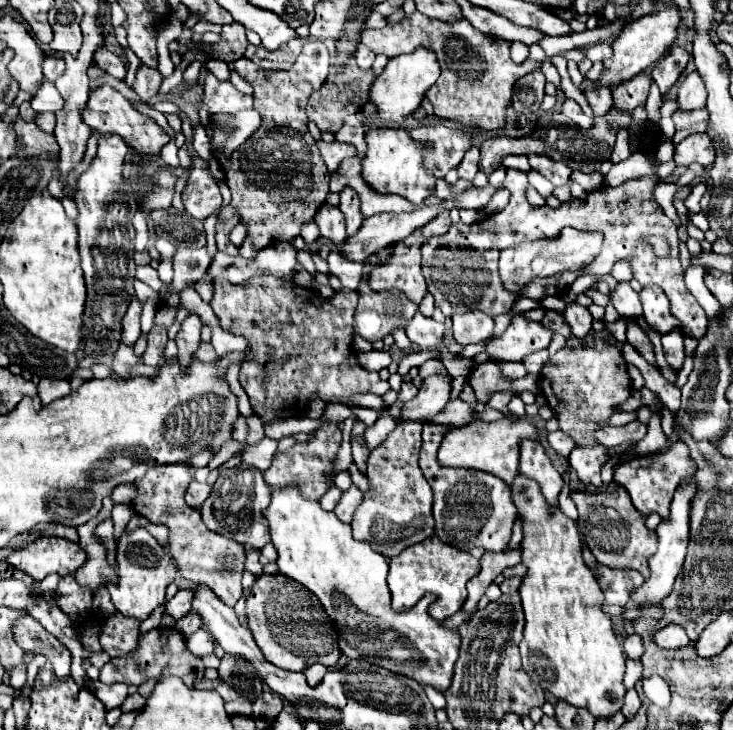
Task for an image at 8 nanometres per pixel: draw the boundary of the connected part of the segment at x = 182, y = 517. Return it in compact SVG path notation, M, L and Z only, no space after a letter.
M169 464L169 466L153 466L147 470L147 474L135 482L139 494L133 500L133 508L137 514L145 516L153 524L165 524L169 528L169 554L177 562L179 574L191 582L203 580L217 598L227 604L235 606L241 590L241 576L243 576L243 564L245 564L245 548L243 544L237 544L235 540L229 540L225 536L217 536L205 528L199 510L193 510L185 504L183 494L187 486L191 484L193 476L187 466L181 464Z

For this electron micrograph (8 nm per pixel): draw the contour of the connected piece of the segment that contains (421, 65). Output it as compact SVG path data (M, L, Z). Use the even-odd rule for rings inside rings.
M419 48L411 56L393 56L387 60L385 70L371 86L371 102L379 108L379 118L385 120L389 126L401 126L403 116L411 114L419 108L421 100L425 98L425 92L437 82L441 74L439 60L433 50Z

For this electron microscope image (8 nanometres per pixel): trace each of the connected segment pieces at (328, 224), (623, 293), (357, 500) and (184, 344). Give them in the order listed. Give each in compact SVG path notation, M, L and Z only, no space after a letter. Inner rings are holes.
M323 204L319 206L317 214L315 214L315 222L319 226L321 236L325 236L331 242L341 244L341 240L347 240L347 232L345 232L345 218L341 214L339 208L331 206L331 204Z
M629 282L617 284L617 288L611 294L611 302L615 310L619 312L619 316L641 316L643 314L639 294L629 286Z
M351 486L349 490L343 492L343 498L339 500L339 504L335 506L333 512L339 516L341 522L351 522L355 510L357 510L357 506L361 504L361 500L363 500L361 490L359 490L357 486Z
M191 312L183 322L181 322L181 332L175 336L175 342L179 346L179 358L181 364L189 364L189 360L193 358L193 352L197 350L199 342L201 342L201 318Z

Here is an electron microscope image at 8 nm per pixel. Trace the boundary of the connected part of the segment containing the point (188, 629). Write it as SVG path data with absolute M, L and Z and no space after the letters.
M189 612L187 616L183 616L181 620L177 620L177 622L175 622L175 628L177 628L181 634L189 636L189 634L193 634L195 630L199 630L199 628L201 628L201 618L197 618L197 614L195 614L195 612Z

